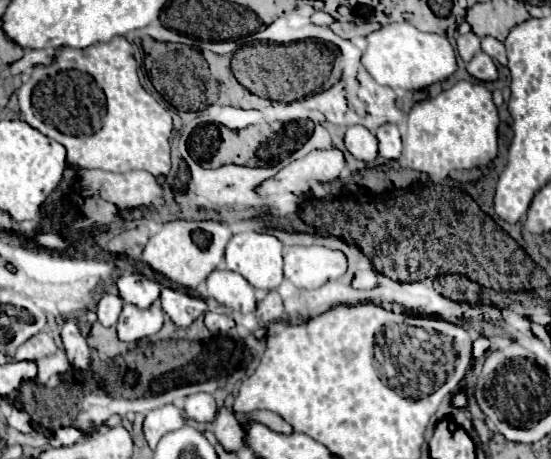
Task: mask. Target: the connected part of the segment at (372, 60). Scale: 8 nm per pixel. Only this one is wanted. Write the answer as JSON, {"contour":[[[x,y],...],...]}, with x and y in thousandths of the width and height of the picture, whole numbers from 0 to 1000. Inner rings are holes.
{"contour":[[[708,50],[693,63],[672,72],[668,107],[657,120],[657,142],[668,159],[701,190],[730,190],[744,198],[773,194],[795,176],[813,172],[828,150],[828,120],[817,89],[795,72],[770,72],[759,68],[744,50]]]}

